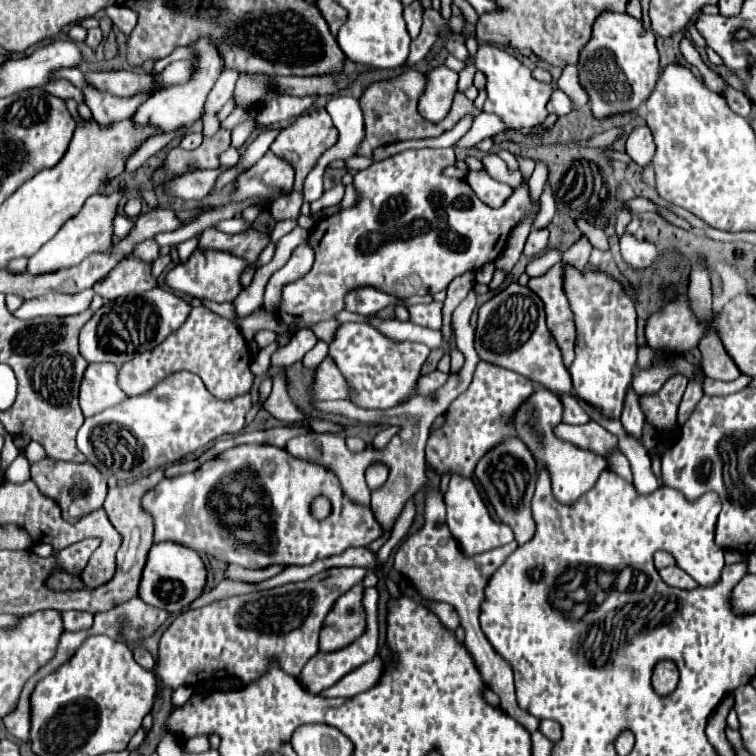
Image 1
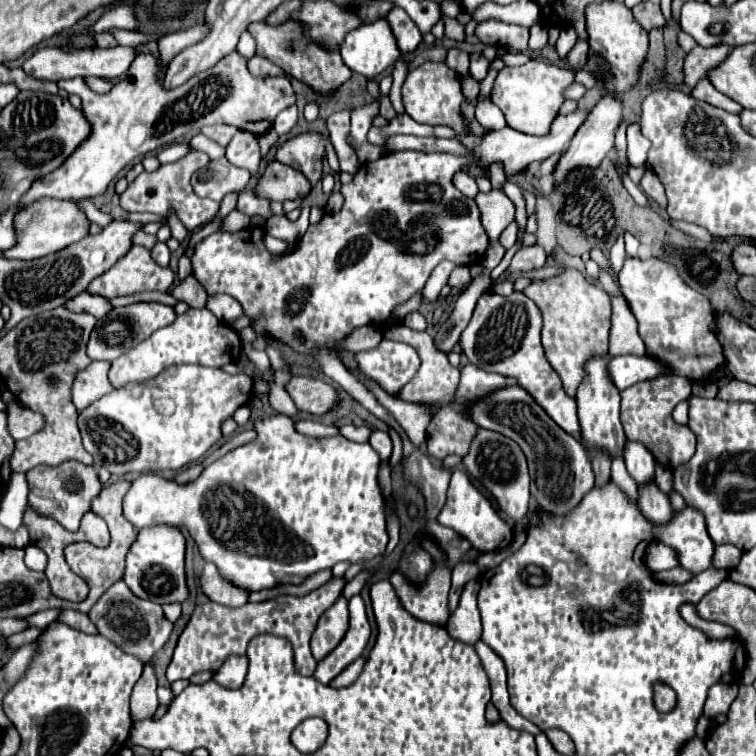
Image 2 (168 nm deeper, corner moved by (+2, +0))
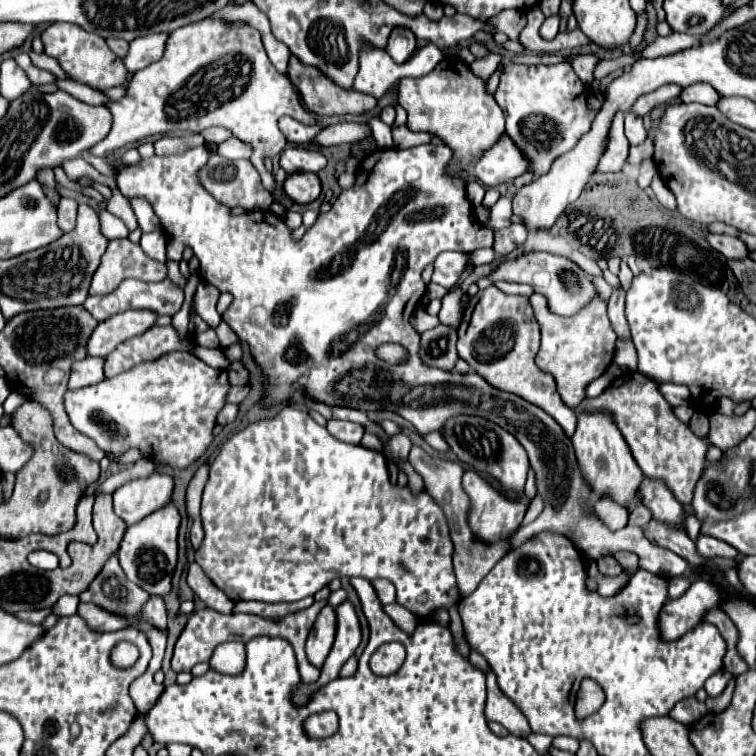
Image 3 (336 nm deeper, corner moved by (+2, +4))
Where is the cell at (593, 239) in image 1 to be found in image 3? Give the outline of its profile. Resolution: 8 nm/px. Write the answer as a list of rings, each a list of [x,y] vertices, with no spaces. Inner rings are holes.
[[[618,289],[612,293],[610,303],[608,303],[608,317],[610,317],[612,329],[618,335],[618,339],[630,339],[630,329],[624,317],[624,297],[626,297],[626,291]]]

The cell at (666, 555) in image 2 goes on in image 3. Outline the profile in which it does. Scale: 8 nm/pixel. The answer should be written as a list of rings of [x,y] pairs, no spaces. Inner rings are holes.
[[[700,535],[698,541],[696,541],[696,547],[698,547],[700,555],[706,557],[706,559],[710,559],[710,557],[728,557],[728,559],[734,559],[738,555],[738,551],[732,549],[732,545],[720,541],[720,539],[708,537],[708,535]]]

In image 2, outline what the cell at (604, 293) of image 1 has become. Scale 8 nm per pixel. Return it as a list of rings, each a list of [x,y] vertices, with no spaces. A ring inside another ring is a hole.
[[[606,353],[604,357],[588,359],[588,365],[584,367],[586,377],[576,391],[576,401],[578,401],[580,435],[582,435],[582,441],[588,445],[588,451],[602,449],[614,457],[614,455],[622,453],[626,435],[624,435],[624,429],[620,423],[620,391],[616,389],[614,381],[610,379],[610,373],[608,373],[610,359],[612,359],[610,353]]]

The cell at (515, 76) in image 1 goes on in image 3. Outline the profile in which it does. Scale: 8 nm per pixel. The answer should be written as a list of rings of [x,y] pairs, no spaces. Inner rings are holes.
[[[506,65],[494,93],[506,117],[506,133],[528,157],[534,177],[548,173],[556,157],[570,151],[588,133],[598,111],[588,109],[590,89],[574,73],[572,65]]]

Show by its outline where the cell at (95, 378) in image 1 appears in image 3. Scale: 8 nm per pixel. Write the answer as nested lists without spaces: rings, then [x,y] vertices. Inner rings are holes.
[[[86,357],[72,365],[72,375],[68,381],[68,389],[82,389],[104,379],[104,359],[100,357]]]

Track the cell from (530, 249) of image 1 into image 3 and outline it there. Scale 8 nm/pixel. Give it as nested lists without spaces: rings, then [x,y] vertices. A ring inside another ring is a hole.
[[[530,251],[530,253],[524,253],[520,257],[502,261],[496,267],[496,271],[492,271],[490,279],[492,281],[512,281],[512,283],[532,285],[532,289],[536,293],[546,297],[550,311],[560,315],[560,317],[570,317],[572,313],[584,309],[584,305],[588,305],[588,301],[592,301],[592,297],[598,295],[598,291],[592,283],[592,277],[588,273],[584,273],[574,261],[570,261],[566,257],[542,253],[542,251]]]

